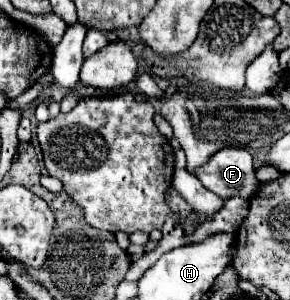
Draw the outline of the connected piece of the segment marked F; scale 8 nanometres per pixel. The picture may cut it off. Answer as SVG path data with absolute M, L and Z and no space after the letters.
M227 147L215 153L207 165L197 169L197 179L221 199L243 197L251 199L251 193L261 187L253 171L253 159L247 149Z

